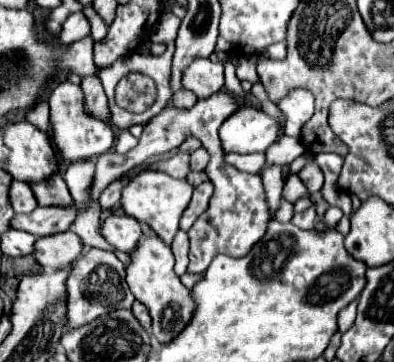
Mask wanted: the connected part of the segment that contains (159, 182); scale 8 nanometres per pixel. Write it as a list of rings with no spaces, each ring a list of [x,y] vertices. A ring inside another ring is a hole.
[[[141,172],[123,190],[121,208],[125,214],[137,218],[141,224],[147,224],[149,228],[159,232],[159,236],[165,240],[165,244],[171,244],[173,236],[179,230],[179,220],[181,220],[185,208],[189,206],[193,190],[195,188],[187,180],[171,178],[165,172]]]

